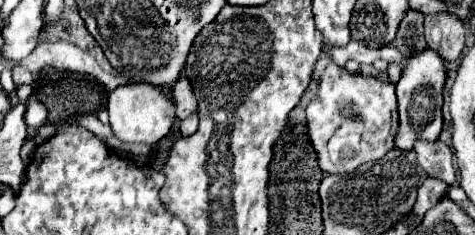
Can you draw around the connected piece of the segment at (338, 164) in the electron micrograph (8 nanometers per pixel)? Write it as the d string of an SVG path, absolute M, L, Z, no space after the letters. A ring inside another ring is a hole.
M329 63L319 73L319 91L305 109L307 139L317 153L319 169L327 175L347 175L367 161L381 159L393 149L397 117L395 85L387 79L349 73Z

